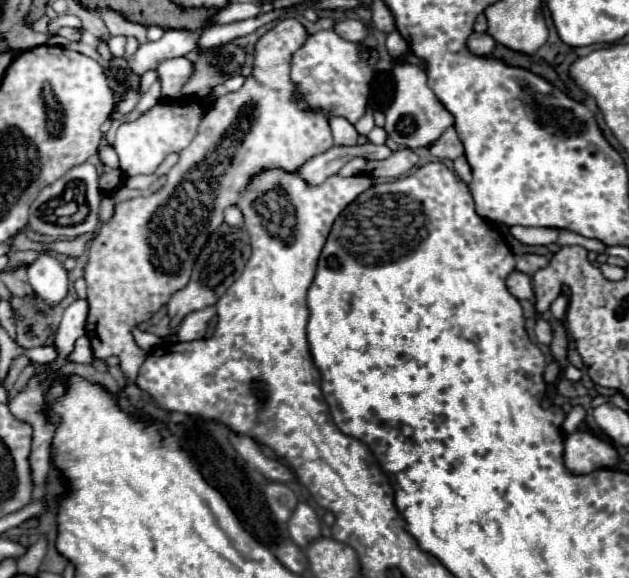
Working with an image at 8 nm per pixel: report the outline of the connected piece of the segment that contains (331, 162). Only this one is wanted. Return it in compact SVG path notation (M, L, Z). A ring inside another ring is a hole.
M366 144L366 146L332 146L332 150L326 150L324 154L318 154L316 158L310 158L300 168L300 174L304 176L306 182L316 186L316 184L324 182L328 176L336 174L354 156L366 156L368 160L384 160L392 154L392 150L386 144L378 148L378 158L372 158L374 152L376 150L374 150L372 144Z

